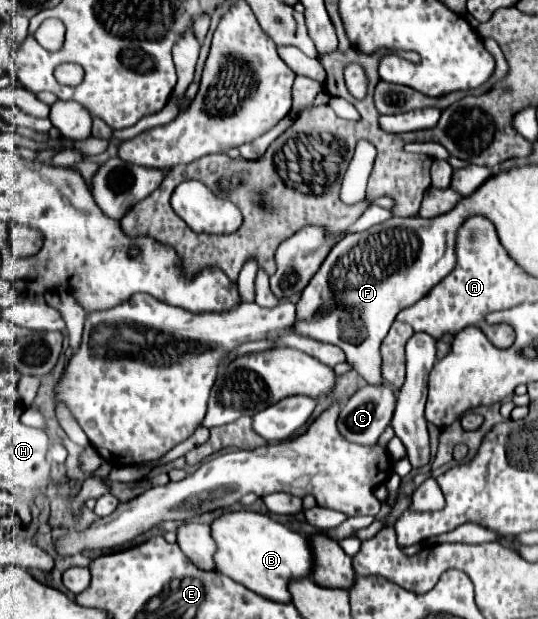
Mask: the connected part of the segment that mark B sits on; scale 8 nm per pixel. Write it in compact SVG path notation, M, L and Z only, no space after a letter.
M232 511L224 513L210 525L212 539L216 541L216 571L228 575L236 583L248 587L250 591L274 599L278 603L288 603L288 583L298 577L310 575L312 551L308 537L292 531L290 527L274 521L270 515L254 511Z

